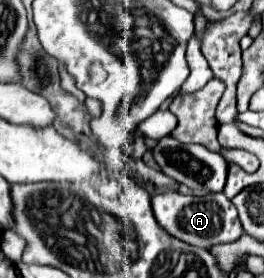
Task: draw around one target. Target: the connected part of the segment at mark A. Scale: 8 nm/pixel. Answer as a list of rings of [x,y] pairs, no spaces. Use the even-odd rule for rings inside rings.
[[[168,191],[152,199],[152,211],[160,227],[164,227],[172,237],[196,247],[208,249],[208,245],[236,241],[238,237],[244,235],[244,229],[238,219],[238,211],[224,193],[208,193],[202,197],[192,197],[192,195]]]

